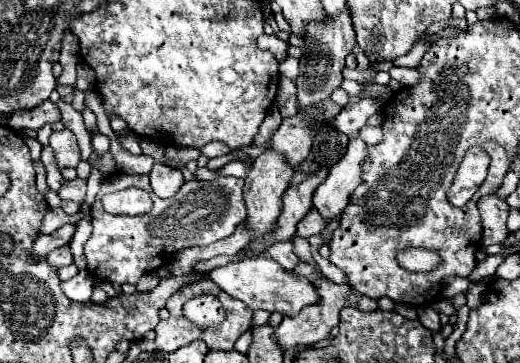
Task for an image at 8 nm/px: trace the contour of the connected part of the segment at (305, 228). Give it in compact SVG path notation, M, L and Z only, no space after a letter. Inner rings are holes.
M311 211L299 225L297 225L297 235L299 237L311 237L311 235L319 235L323 229L325 229L325 225L327 223L323 223L323 219L315 213L315 211Z

